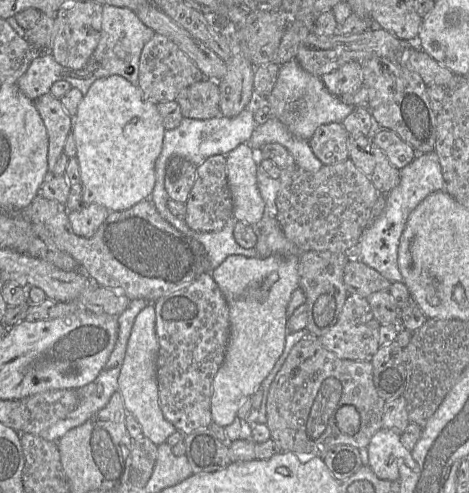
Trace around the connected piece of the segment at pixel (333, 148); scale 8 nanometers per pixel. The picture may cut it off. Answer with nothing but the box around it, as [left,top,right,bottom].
[308,123,349,166]

